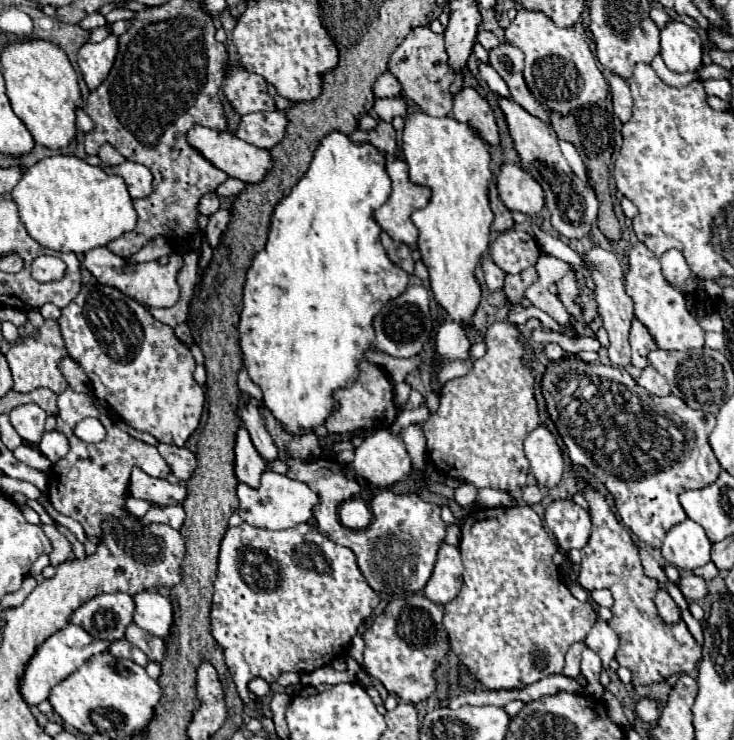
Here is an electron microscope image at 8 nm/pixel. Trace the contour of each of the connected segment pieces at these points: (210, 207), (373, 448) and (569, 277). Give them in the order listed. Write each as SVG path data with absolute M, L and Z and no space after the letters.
M206 193L200 199L200 205L198 205L198 209L200 209L202 215L212 215L212 213L218 211L218 207L220 207L220 201L218 201L218 195L216 193Z
M378 429L356 447L354 471L372 487L390 487L408 477L412 463L404 441L390 429Z
M568 271L568 273L556 283L556 287L558 287L558 297L560 297L560 301L564 303L566 311L568 311L572 317L580 317L580 315L582 315L582 307L576 303L576 297L578 297L582 291L580 291L576 273L574 273L574 271Z

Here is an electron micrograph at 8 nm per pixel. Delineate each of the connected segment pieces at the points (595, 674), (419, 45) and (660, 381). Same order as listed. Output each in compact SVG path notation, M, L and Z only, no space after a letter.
M584 647L584 651L582 651L582 675L588 681L586 693L594 693L594 697L602 695L602 691L604 691L600 685L600 673L602 673L600 657L592 649Z
M416 27L408 37L396 47L388 61L388 71L398 77L402 83L402 97L414 99L424 113L434 117L446 117L452 111L452 95L448 87L454 81L454 73L448 69L448 55L444 49L444 35L430 31L428 27Z
M648 365L648 367L642 371L642 375L640 375L640 379L638 379L638 385L644 387L644 389L646 389L648 393L652 393L652 395L670 395L670 387L668 387L668 383L666 383L666 377L660 375L658 371L654 371L652 365Z

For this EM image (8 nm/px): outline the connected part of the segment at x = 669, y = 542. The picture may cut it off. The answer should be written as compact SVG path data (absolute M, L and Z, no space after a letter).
M686 519L668 531L662 545L662 557L678 569L694 571L710 561L710 547L712 543L704 529Z

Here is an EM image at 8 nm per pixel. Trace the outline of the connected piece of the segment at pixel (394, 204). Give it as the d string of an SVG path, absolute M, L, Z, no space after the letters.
M388 159L386 171L392 179L392 193L390 199L374 211L374 219L396 243L412 247L418 239L418 229L410 221L410 213L414 209L426 207L430 189L410 183L408 167L402 159Z

